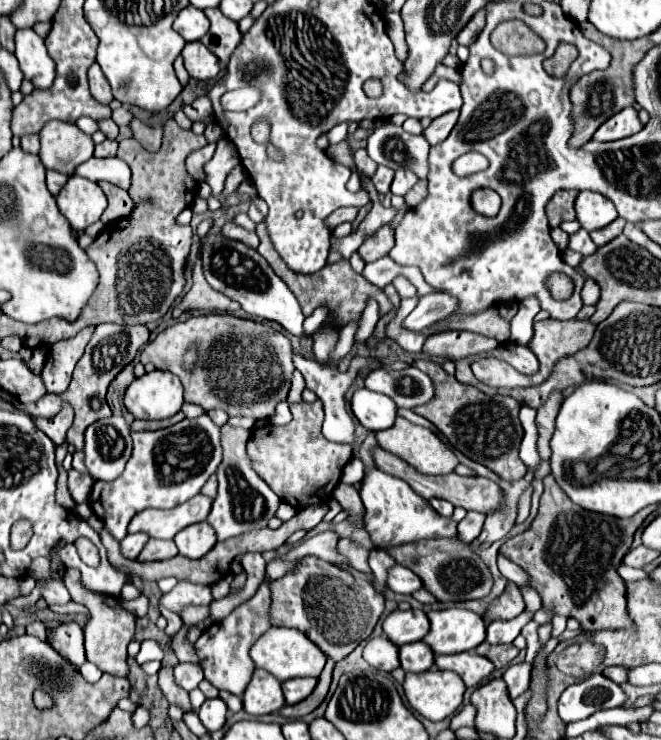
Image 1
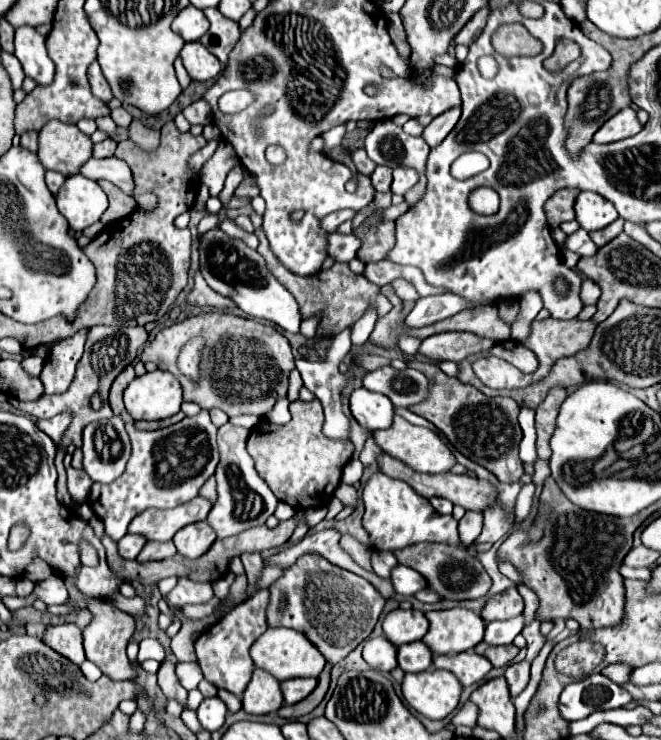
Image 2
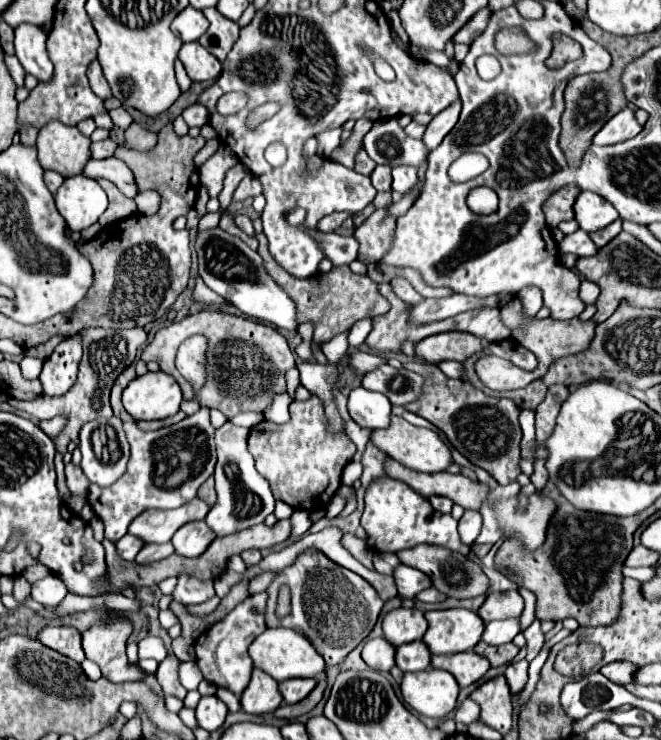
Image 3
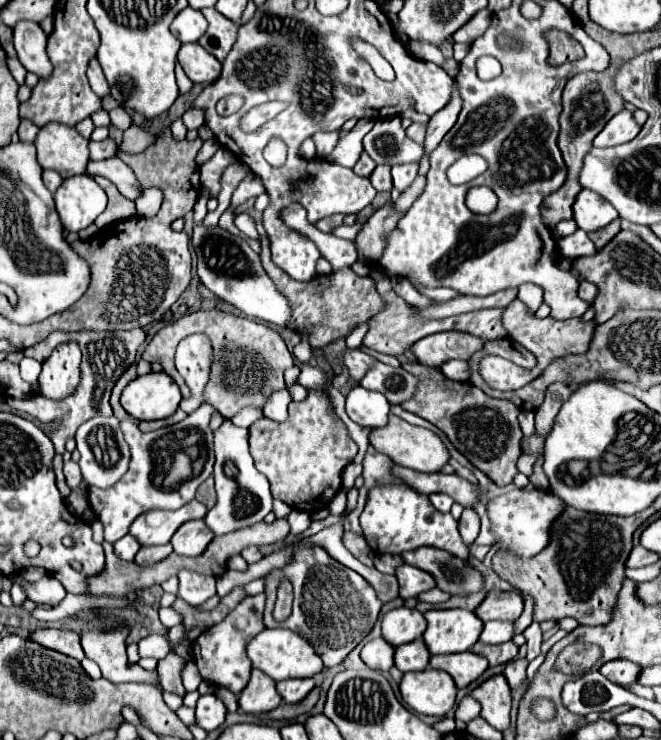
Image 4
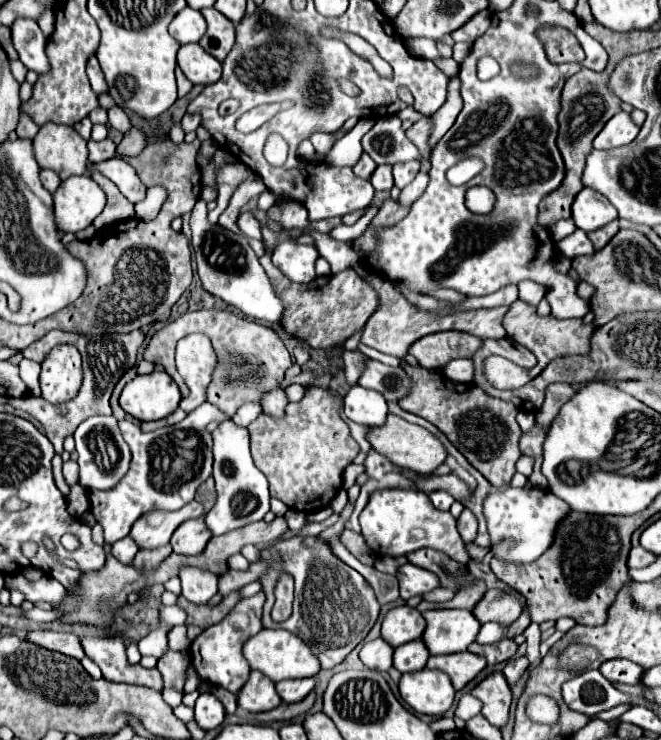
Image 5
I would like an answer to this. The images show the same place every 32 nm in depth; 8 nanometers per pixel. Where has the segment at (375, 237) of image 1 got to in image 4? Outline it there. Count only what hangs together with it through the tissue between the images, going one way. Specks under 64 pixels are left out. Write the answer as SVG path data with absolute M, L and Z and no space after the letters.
M392 202L384 204L380 210L372 214L368 224L356 236L356 250L358 250L360 262L372 262L382 254L386 232L396 228L400 214L402 212L396 212L396 208L392 208Z

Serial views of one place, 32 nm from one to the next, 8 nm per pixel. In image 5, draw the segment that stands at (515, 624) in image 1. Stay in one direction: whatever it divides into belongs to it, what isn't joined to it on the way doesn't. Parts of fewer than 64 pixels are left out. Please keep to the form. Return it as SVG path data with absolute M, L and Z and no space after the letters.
M488 622L488 624L482 624L480 626L480 632L476 634L476 642L478 644L492 644L492 642L498 642L498 640L502 640L502 638L506 638L504 636L504 626L500 626L500 624L496 624L496 622Z

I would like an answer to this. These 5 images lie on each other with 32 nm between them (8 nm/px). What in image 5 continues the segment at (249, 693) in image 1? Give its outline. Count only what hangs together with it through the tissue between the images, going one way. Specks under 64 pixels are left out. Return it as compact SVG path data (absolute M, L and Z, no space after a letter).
M252 670L248 682L238 692L238 706L248 712L266 712L280 704L280 696L274 690L274 682L262 672Z

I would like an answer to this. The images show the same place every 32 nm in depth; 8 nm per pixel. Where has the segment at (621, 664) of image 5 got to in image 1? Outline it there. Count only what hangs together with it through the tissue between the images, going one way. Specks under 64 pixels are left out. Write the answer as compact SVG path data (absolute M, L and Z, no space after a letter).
M608 666L602 670L602 674L616 684L622 684L628 680L628 668L620 668L620 666Z

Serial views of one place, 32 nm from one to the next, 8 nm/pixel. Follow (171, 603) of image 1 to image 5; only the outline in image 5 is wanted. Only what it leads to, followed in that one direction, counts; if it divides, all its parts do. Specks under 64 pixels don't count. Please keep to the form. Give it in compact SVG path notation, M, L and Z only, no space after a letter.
M184 566L180 568L180 580L182 596L186 596L194 604L206 604L218 592L218 576L214 576L214 572Z

